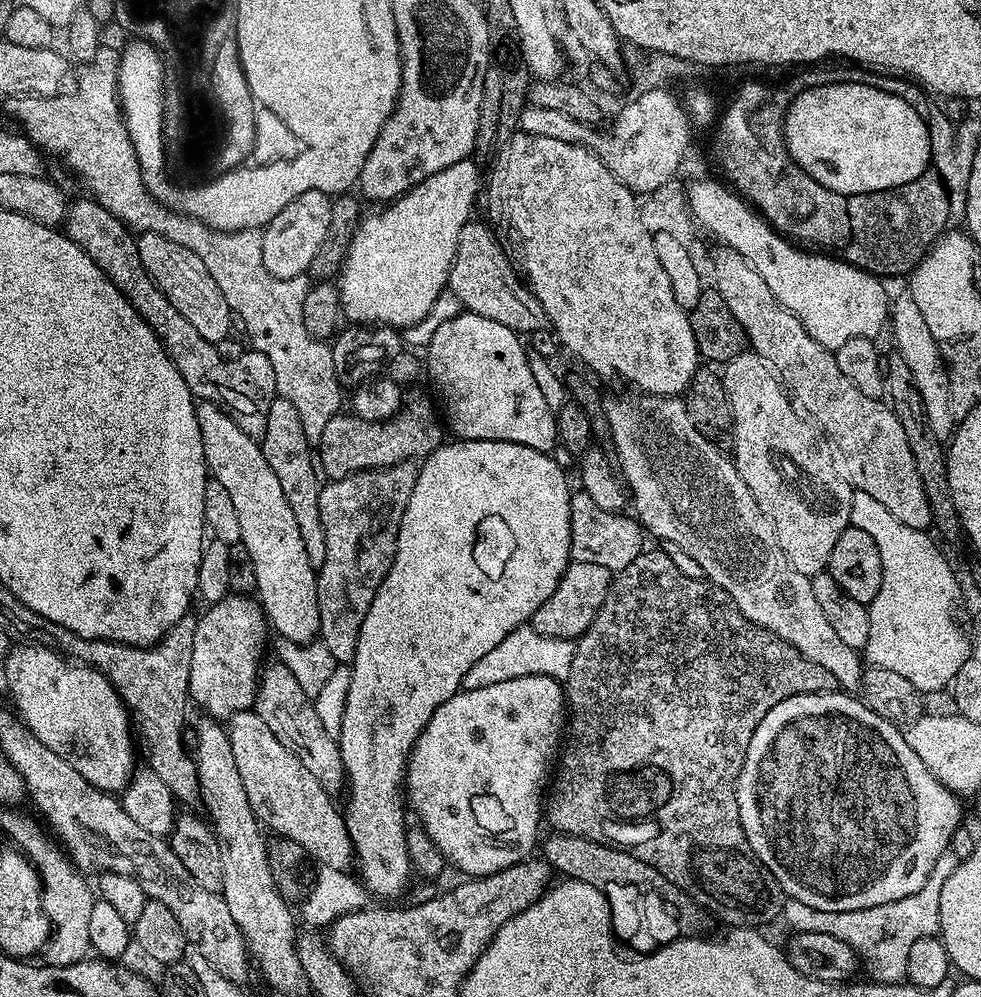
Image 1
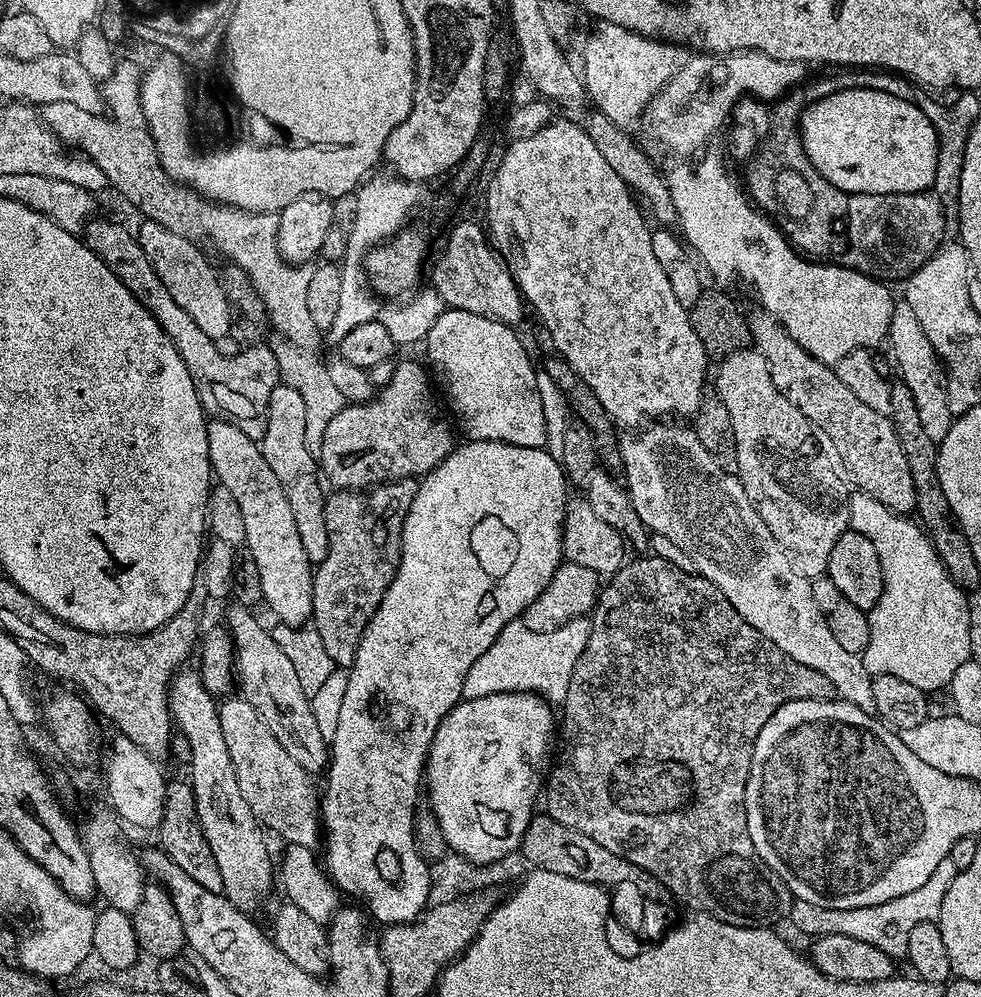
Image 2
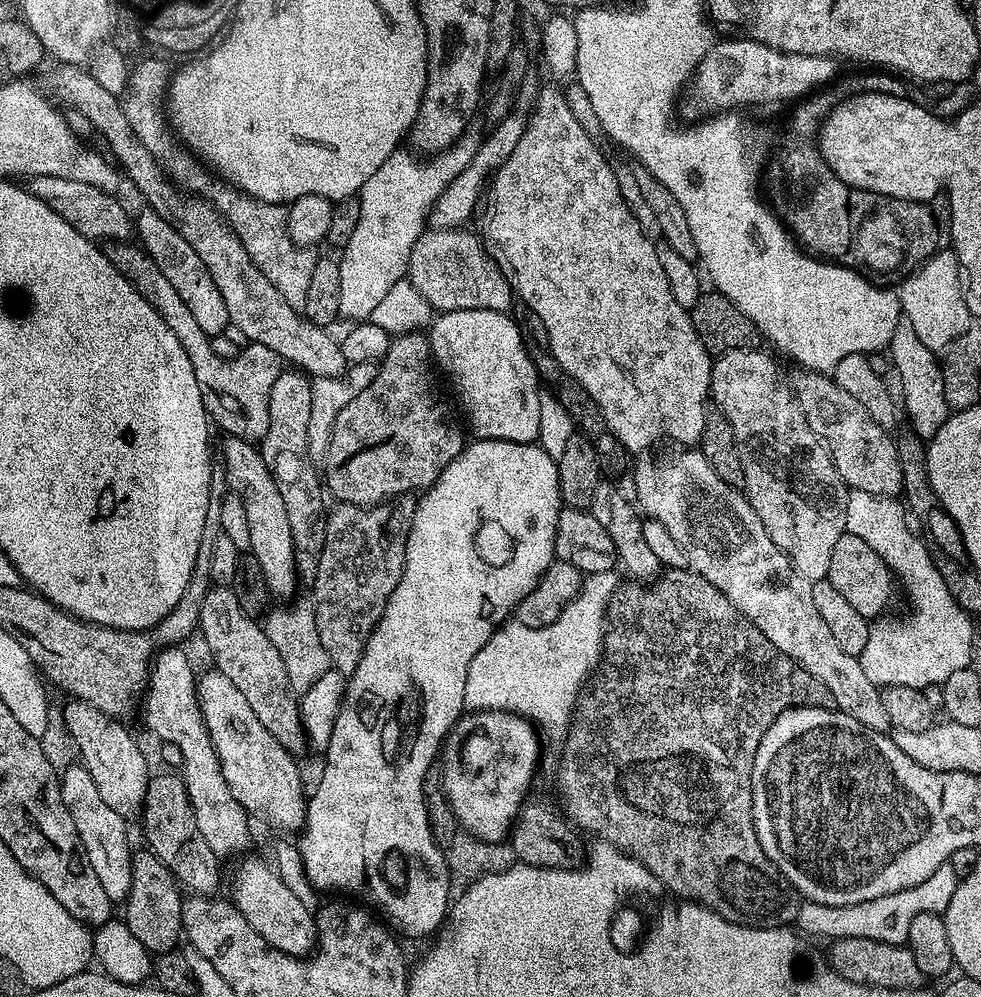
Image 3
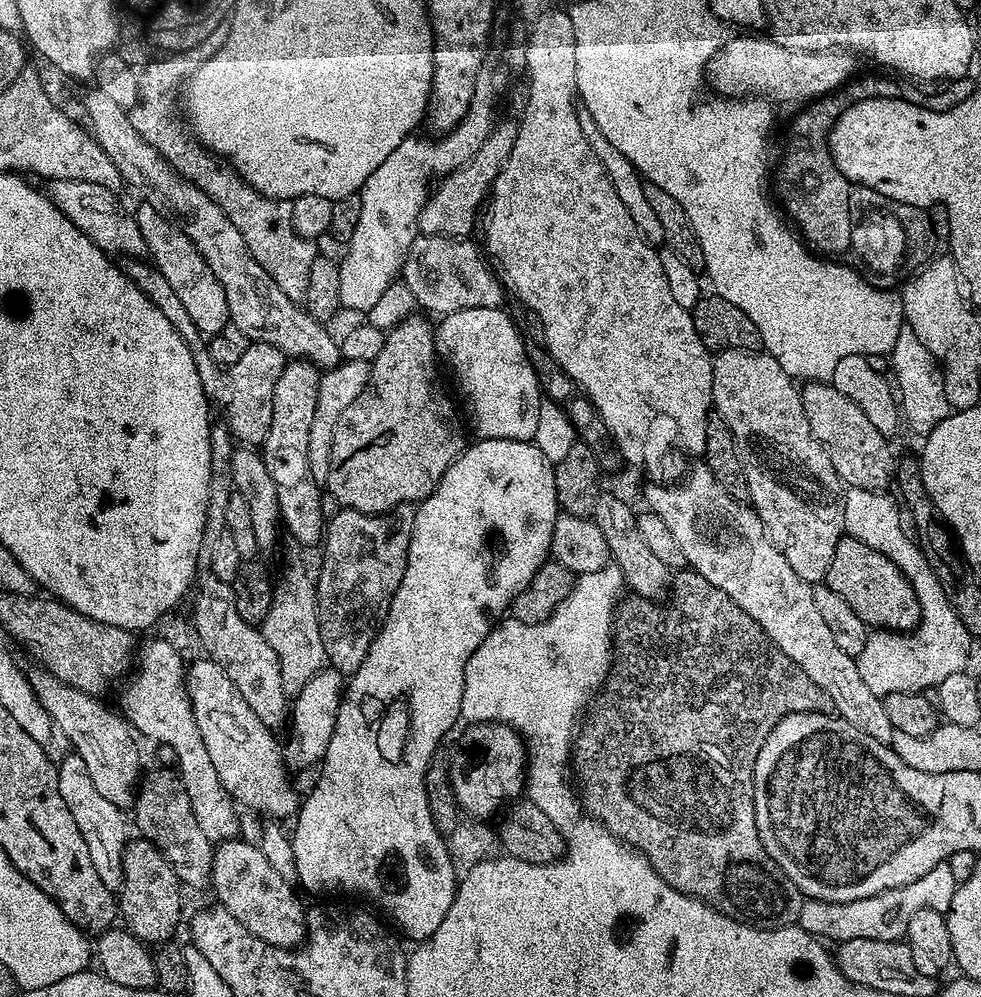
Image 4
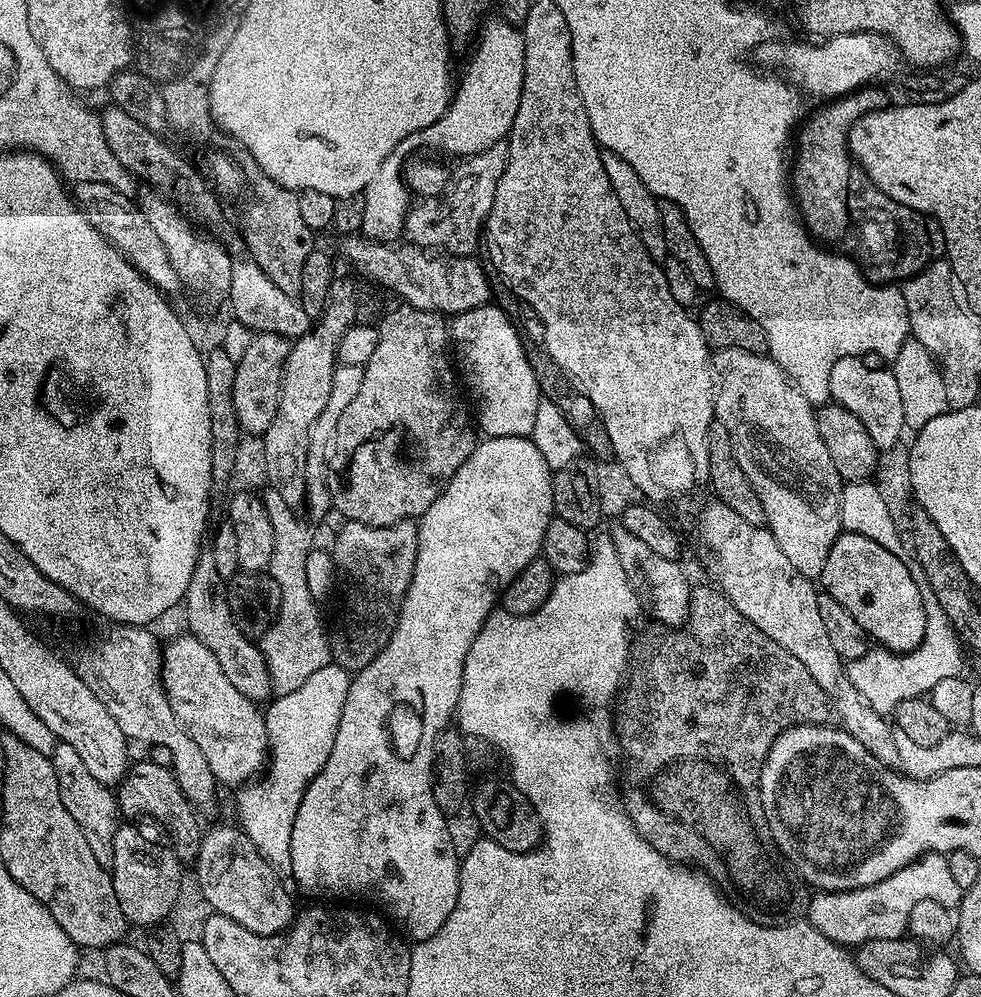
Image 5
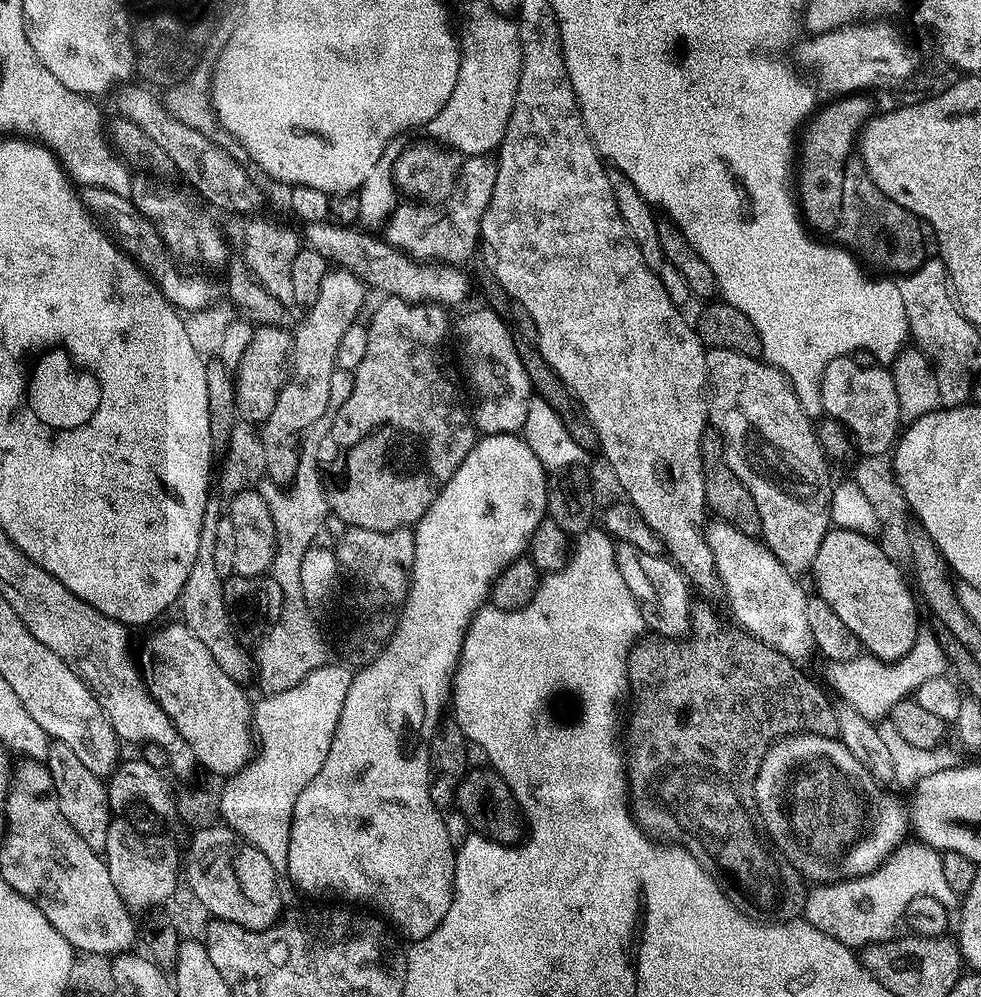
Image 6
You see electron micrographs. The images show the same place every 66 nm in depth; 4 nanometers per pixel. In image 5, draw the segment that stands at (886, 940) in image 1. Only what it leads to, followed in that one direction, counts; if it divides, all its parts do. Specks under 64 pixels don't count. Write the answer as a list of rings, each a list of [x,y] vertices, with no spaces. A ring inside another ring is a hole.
[[[925,852],[905,868],[899,868],[882,882],[874,882],[865,888],[845,892],[817,891],[816,897],[806,904],[806,920],[826,934],[830,942],[845,946],[859,946],[871,940],[898,940],[908,931],[910,906],[931,899],[942,906],[956,910],[960,907],[962,889],[950,875],[948,857],[942,852]]]

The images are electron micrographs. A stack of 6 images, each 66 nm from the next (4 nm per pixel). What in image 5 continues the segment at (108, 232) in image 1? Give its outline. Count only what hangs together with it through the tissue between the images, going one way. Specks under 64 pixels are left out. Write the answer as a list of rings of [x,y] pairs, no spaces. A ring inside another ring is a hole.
[[[269,332],[253,335],[250,346],[246,346],[246,354],[242,354],[236,365],[236,377],[233,382],[234,411],[237,422],[247,435],[263,437],[270,422],[274,422],[289,347],[289,337]]]

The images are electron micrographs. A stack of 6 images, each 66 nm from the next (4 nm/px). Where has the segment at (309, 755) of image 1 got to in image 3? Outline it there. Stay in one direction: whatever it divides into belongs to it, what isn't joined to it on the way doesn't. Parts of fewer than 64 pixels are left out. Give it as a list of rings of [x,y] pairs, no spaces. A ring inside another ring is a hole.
[[[213,586],[208,589],[202,602],[199,631],[204,632],[204,640],[212,651],[215,671],[226,674],[226,678],[238,686],[262,726],[270,730],[270,734],[274,734],[276,741],[293,757],[300,758],[304,747],[308,748],[310,743],[301,716],[301,705],[288,685],[282,654],[274,650],[274,642],[266,638],[263,627],[240,609],[231,587]]]

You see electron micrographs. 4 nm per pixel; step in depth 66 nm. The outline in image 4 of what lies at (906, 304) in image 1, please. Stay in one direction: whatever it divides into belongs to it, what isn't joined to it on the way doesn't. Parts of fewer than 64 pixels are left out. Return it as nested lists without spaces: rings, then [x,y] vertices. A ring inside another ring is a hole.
[[[905,326],[898,330],[898,342],[894,342],[890,353],[892,362],[891,375],[894,377],[894,388],[898,393],[898,403],[905,425],[909,424],[916,432],[927,434],[938,426],[950,414],[946,390],[944,389],[944,373],[939,362],[932,357],[932,352],[922,346],[918,334]]]

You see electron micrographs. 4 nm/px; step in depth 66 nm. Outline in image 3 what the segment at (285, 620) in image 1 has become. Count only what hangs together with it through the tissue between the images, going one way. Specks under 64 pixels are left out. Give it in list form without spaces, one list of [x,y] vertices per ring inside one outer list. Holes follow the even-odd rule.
[[[228,436],[224,444],[223,474],[228,481],[231,492],[242,498],[242,506],[246,506],[246,519],[250,521],[250,550],[254,558],[258,558],[258,566],[262,566],[262,575],[266,578],[266,586],[273,597],[292,596],[296,592],[296,556],[298,549],[294,546],[294,538],[290,530],[290,518],[286,518],[286,506],[282,502],[280,485],[270,474],[266,462],[260,457],[260,449],[255,443],[237,436]]]

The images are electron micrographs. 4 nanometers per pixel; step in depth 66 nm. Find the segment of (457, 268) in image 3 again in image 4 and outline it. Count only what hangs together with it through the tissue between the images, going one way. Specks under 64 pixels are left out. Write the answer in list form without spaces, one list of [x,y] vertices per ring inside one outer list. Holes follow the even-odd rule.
[[[420,234],[408,247],[404,256],[402,283],[410,290],[410,294],[414,294],[417,305],[421,309],[425,308],[425,313],[447,314],[458,310],[498,308],[505,303],[506,288],[501,277],[486,259],[481,245],[479,248],[470,241],[455,236]]]

